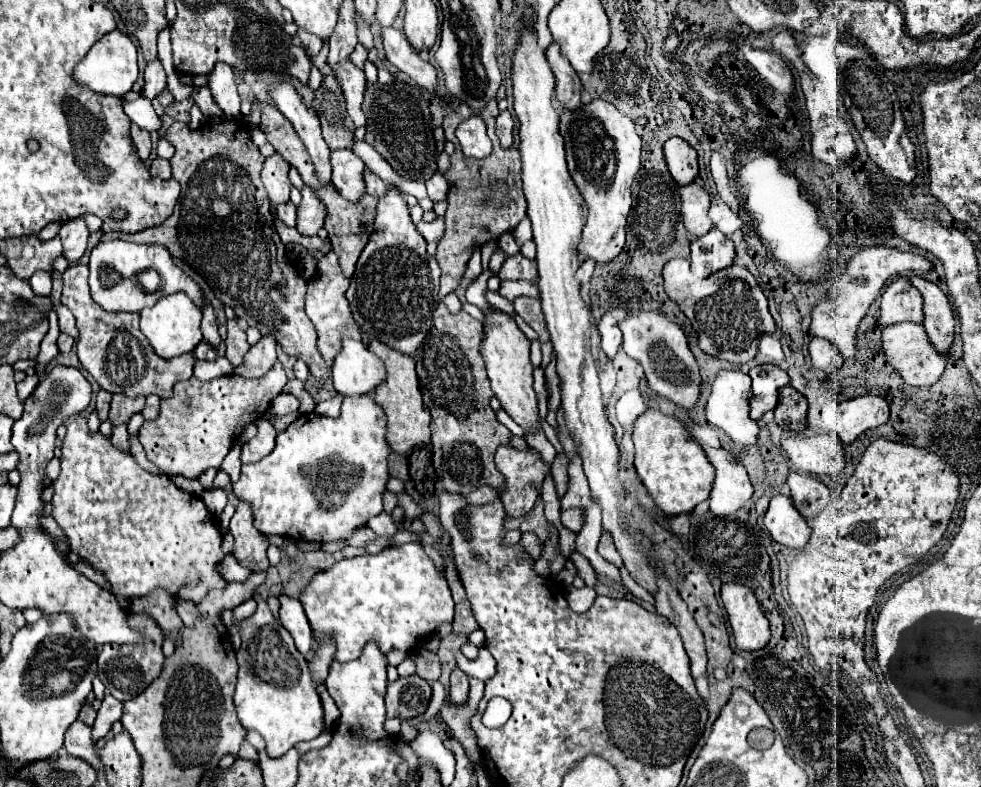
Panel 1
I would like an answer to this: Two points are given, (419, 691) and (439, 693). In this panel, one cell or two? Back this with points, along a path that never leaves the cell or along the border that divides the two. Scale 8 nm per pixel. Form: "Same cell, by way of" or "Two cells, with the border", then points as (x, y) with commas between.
Two cells, with the border (421, 718), (422, 715), (424, 715), (424, 713), (427, 711), (427, 708), (430, 704), (430, 699), (432, 698), (432, 688), (430, 683)

